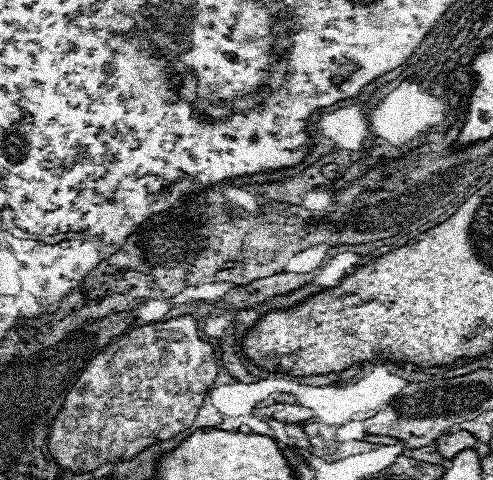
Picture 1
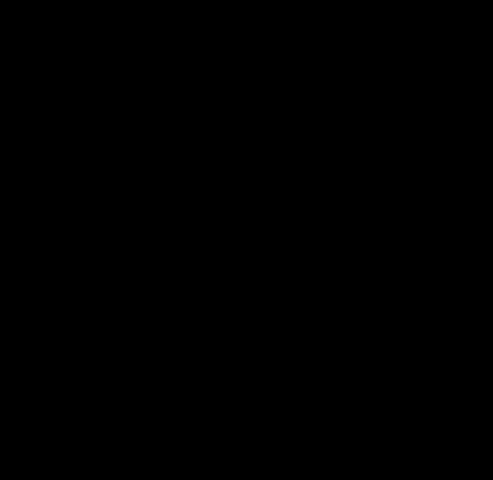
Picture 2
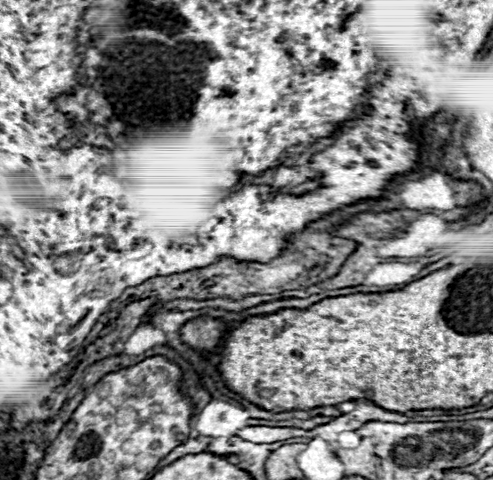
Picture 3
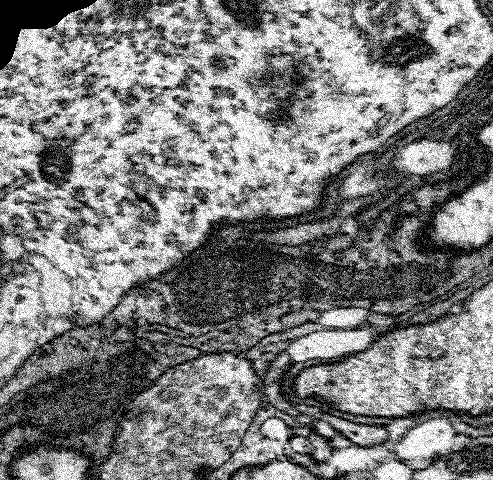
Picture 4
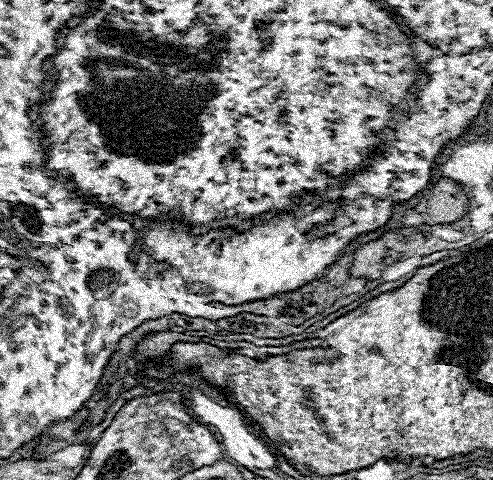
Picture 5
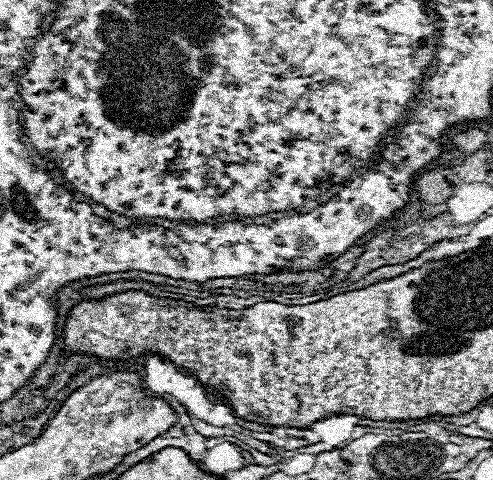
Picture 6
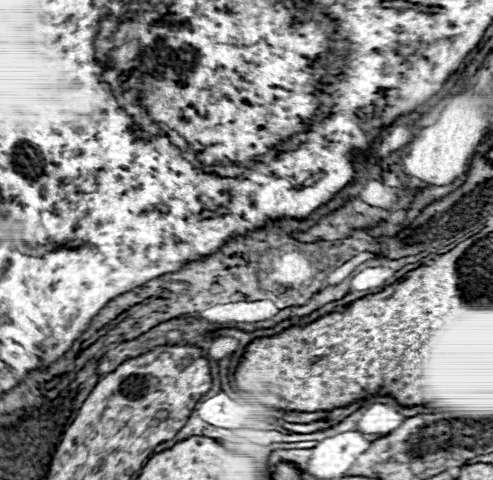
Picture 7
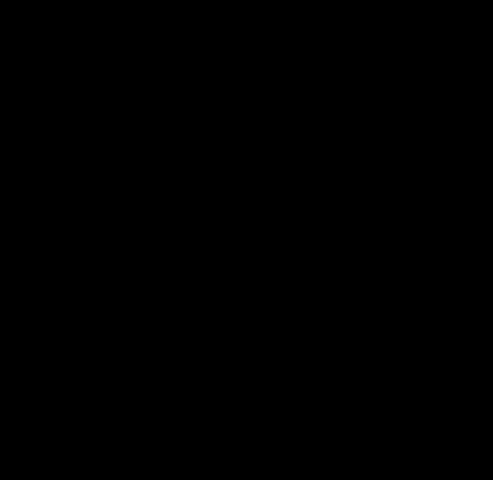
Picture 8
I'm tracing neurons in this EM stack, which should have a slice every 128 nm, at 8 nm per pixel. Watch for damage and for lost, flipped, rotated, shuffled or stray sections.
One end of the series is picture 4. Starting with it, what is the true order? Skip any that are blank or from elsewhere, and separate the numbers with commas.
4, 1, 7, 3, 5, 6

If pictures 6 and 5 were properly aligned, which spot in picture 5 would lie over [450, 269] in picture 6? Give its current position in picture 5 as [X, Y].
[451, 270]

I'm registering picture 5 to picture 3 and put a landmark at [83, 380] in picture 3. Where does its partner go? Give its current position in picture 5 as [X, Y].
[115, 401]

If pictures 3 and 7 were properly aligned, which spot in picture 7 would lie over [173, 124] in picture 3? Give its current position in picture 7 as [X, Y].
[170, 114]

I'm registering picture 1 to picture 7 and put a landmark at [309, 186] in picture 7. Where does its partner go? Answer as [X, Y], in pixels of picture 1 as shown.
[292, 161]

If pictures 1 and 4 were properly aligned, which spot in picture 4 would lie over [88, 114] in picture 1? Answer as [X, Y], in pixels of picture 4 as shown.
[129, 148]

